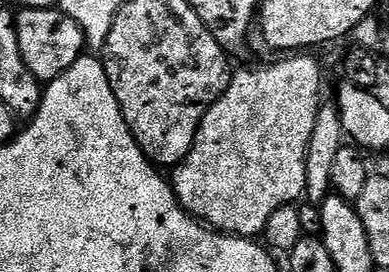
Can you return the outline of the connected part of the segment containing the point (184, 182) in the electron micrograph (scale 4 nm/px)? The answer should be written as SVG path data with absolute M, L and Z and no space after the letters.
M291 54L286 58L279 58L276 64L265 65L264 68L243 68L240 72L238 69L231 77L229 90L225 90L225 94L221 94L221 98L217 102L213 102L213 106L205 114L195 135L195 144L191 148L190 154L183 159L182 164L174 169L173 187L175 196L179 199L179 205L206 227L229 236L255 238L265 230L265 222L269 222L273 210L304 199L307 190L305 186L305 154L309 150L309 134L313 134L313 122L317 122L317 114L321 107L319 95L323 92L323 68L311 56L314 55Z

